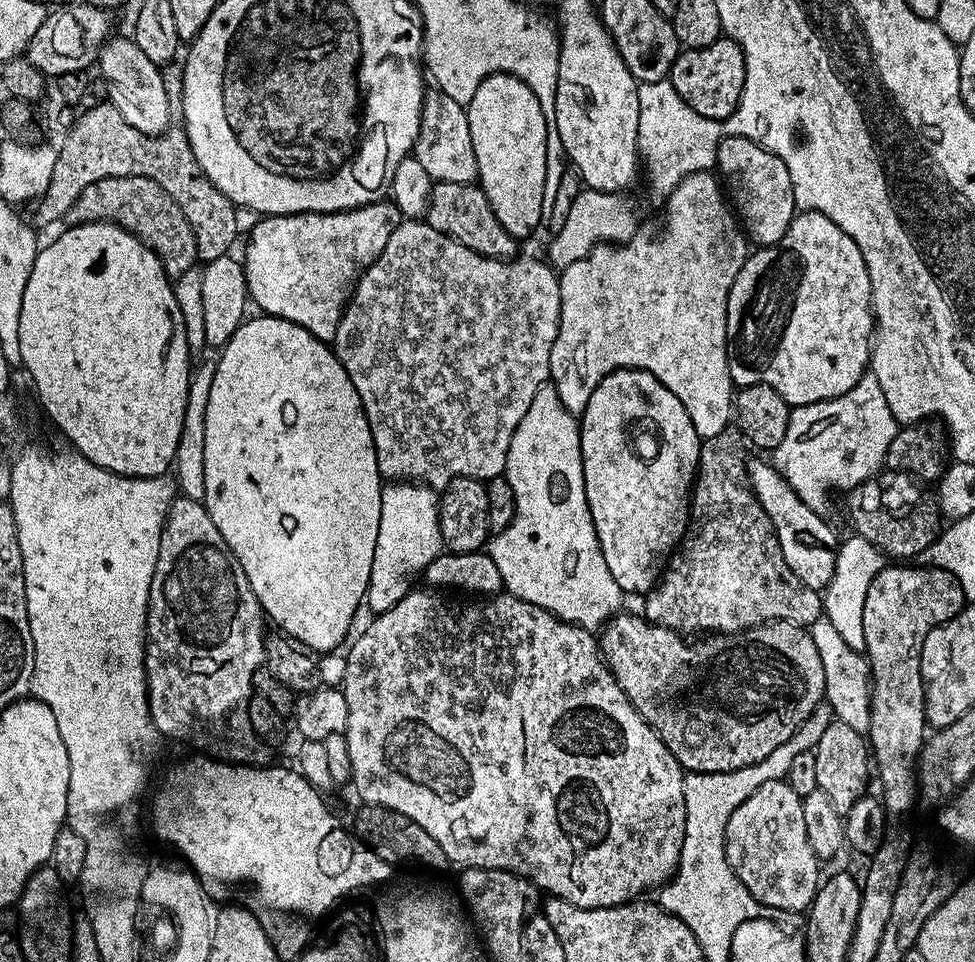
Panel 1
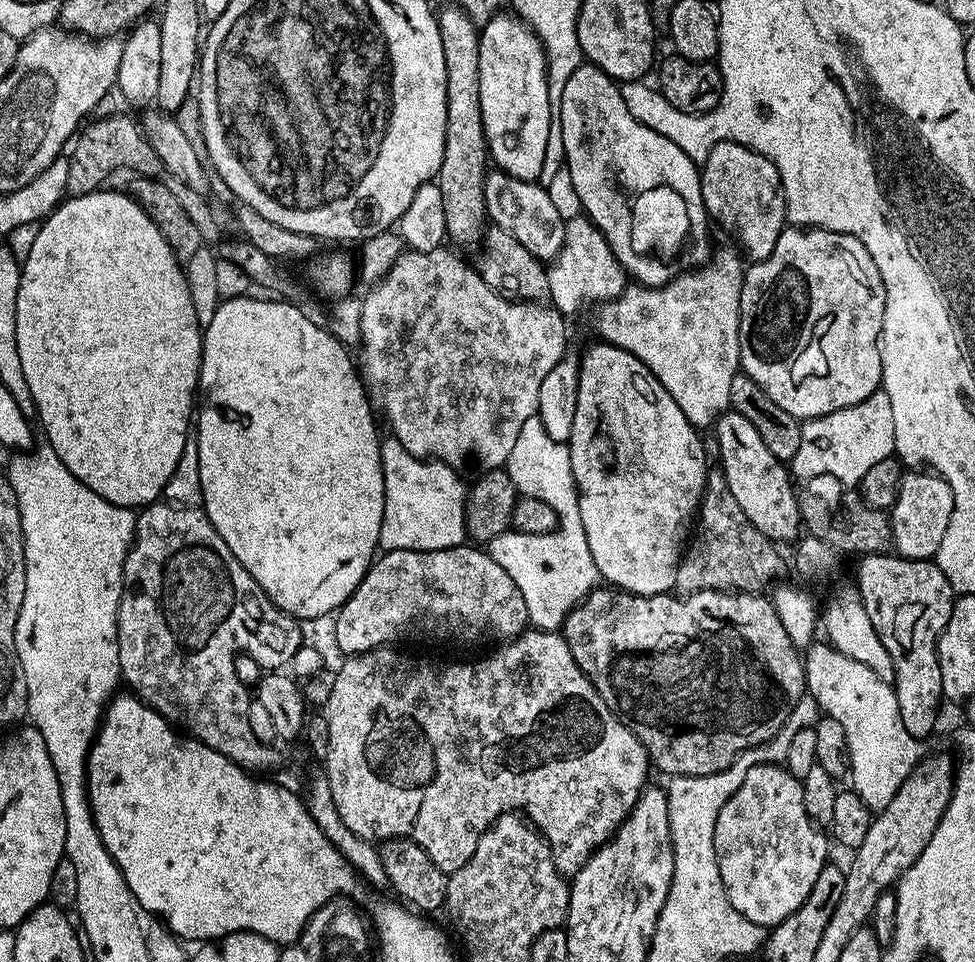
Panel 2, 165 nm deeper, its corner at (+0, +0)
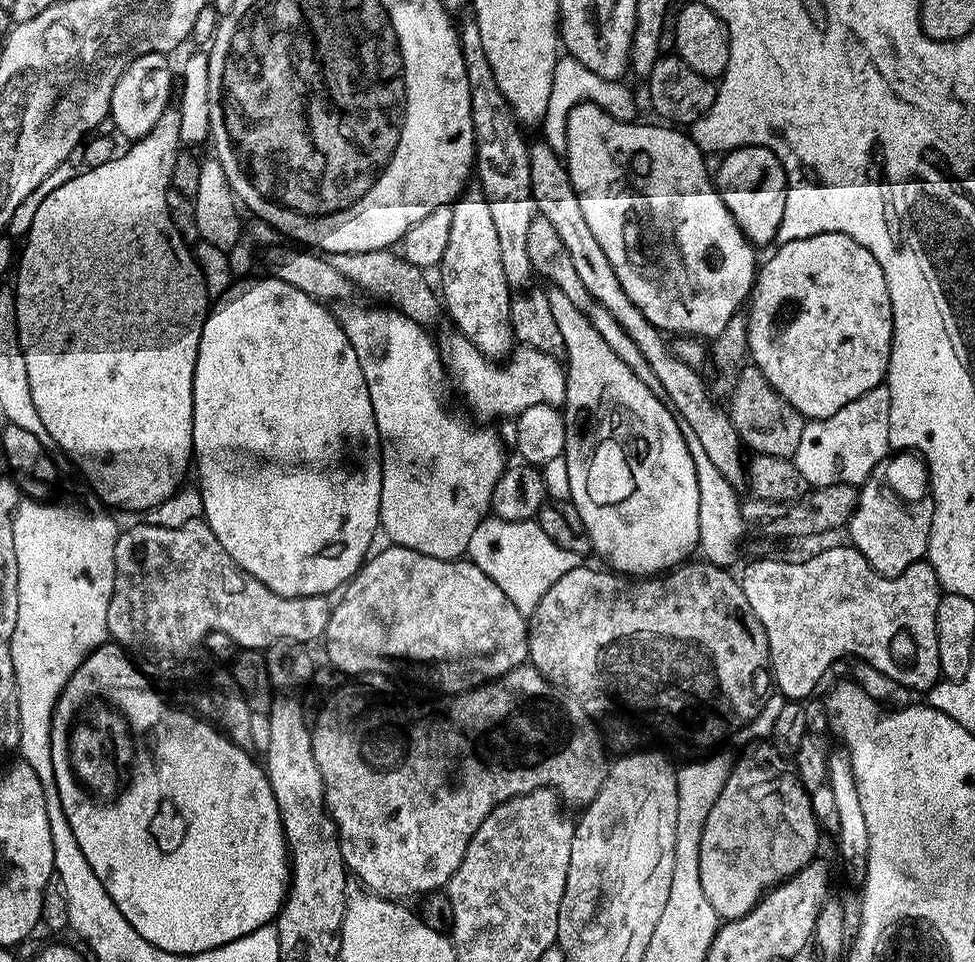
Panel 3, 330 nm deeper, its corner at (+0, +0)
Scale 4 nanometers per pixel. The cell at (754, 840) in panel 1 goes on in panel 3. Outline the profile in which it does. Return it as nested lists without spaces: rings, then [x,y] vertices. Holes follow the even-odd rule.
[[[768,742],[757,743],[745,752],[748,753],[741,760],[739,757],[733,763],[730,778],[726,778],[718,802],[714,802],[706,817],[702,846],[698,850],[698,878],[702,878],[702,891],[721,921],[737,920],[750,914],[768,889],[789,880],[814,859],[822,837],[822,831],[816,825],[816,812],[812,809],[813,797],[801,786],[795,767],[780,757],[777,749]]]

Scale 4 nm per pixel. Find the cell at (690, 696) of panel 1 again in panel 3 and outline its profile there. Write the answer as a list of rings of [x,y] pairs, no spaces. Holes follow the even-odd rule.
[[[684,562],[667,574],[650,575],[647,578],[633,578],[612,570],[603,572],[600,568],[565,567],[552,580],[549,590],[539,593],[540,601],[527,617],[528,660],[532,667],[538,669],[550,683],[567,693],[577,704],[587,706],[591,715],[602,725],[603,731],[607,735],[609,732],[618,743],[625,744],[625,749],[635,749],[639,745],[636,743],[647,736],[669,736],[680,748],[715,749],[720,746],[715,744],[722,743],[727,736],[729,739],[740,728],[745,728],[763,710],[768,696],[774,692],[766,630],[762,630],[762,622],[758,622],[754,610],[750,610],[750,602],[746,602],[746,594],[739,579],[735,575],[731,576],[732,572],[727,568],[707,562],[692,563]]]

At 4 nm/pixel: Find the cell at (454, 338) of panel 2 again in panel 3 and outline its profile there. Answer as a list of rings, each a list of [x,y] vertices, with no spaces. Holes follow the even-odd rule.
[[[449,330],[444,341],[439,341],[440,361],[444,363],[444,371],[449,381],[456,383],[458,391],[464,395],[466,403],[480,422],[492,422],[499,416],[515,418],[525,412],[528,399],[541,402],[562,402],[566,398],[564,373],[565,365],[550,354],[542,354],[531,350],[516,350],[503,362],[489,360],[460,332]]]

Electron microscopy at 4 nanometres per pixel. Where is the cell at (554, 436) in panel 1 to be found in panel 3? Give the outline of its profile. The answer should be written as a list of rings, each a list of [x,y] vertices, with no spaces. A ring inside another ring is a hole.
[[[495,516],[482,518],[471,539],[467,559],[477,564],[486,574],[491,573],[494,582],[500,580],[505,588],[511,586],[538,586],[539,593],[545,593],[552,585],[552,580],[542,581],[542,573],[549,576],[559,575],[562,570],[562,557],[558,549],[552,548],[546,539],[538,539],[537,535],[528,530],[524,521],[519,527],[505,527],[505,521],[499,524]]]

